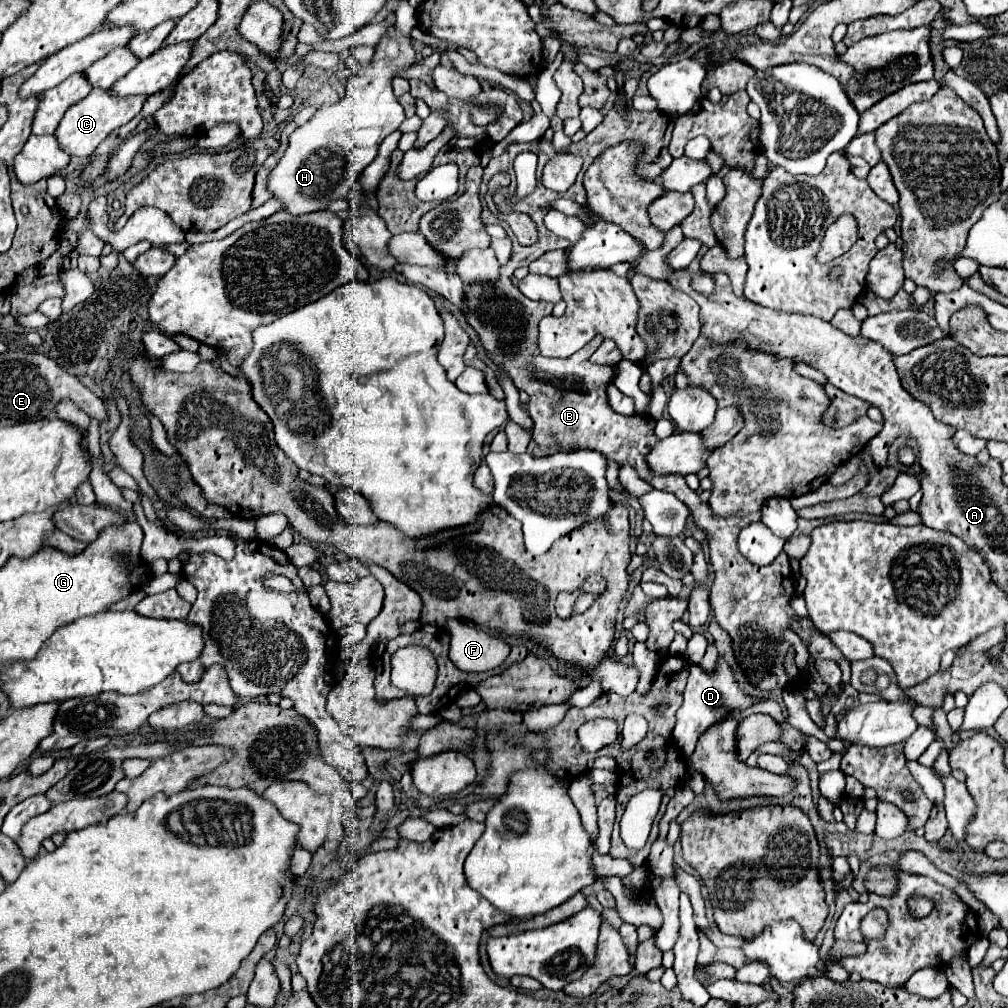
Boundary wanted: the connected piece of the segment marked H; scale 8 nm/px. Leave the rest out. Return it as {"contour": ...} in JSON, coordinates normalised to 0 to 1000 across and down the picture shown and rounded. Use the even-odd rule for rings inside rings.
{"contour":[[[388,24],[372,46],[368,62],[346,75],[342,97],[314,109],[307,121],[287,135],[287,145],[269,171],[265,185],[271,196],[281,200],[281,208],[297,214],[322,208],[326,200],[344,194],[350,181],[372,159],[376,143],[402,119],[400,105],[390,95],[388,79],[412,63],[406,36]]]}

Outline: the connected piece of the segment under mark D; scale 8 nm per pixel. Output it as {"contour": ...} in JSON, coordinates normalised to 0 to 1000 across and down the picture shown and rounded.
{"contour":[[[713,655],[711,659],[711,665],[707,671],[699,669],[693,661],[686,659],[684,663],[684,673],[682,673],[682,681],[680,681],[680,687],[678,687],[678,698],[676,702],[672,704],[672,716],[670,716],[670,722],[668,722],[668,734],[670,734],[670,740],[674,740],[674,744],[678,744],[678,750],[686,750],[688,748],[688,740],[691,738],[693,730],[703,722],[707,720],[709,716],[713,716],[715,712],[727,708],[727,710],[733,710],[735,704],[743,702],[749,698],[747,692],[739,690],[731,677],[727,675],[727,669],[725,669],[725,663]]]}

